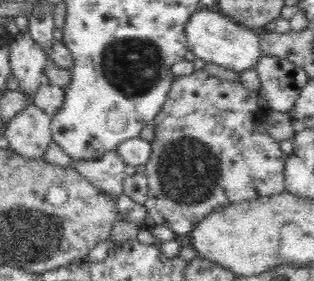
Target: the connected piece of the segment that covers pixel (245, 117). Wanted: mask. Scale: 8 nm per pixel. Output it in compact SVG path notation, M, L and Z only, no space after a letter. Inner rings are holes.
M205 69L195 70L188 75L177 77L172 82L168 90L168 97L163 103L160 113L157 113L151 123L154 126L154 135L150 141L151 150L148 163L146 163L146 199L144 199L144 207L146 207L146 219L152 221L155 227L166 227L170 229L175 236L189 235L190 231L212 211L226 207L238 201L246 201L256 197L270 197L278 195L285 191L285 166L287 165L289 156L282 152L279 142L270 137L267 132L264 133L234 133L236 129L248 129L254 127L254 119L262 117L262 109L258 107L258 99L262 99L262 93L259 88L246 88L238 80L218 79L214 75L206 72Z

